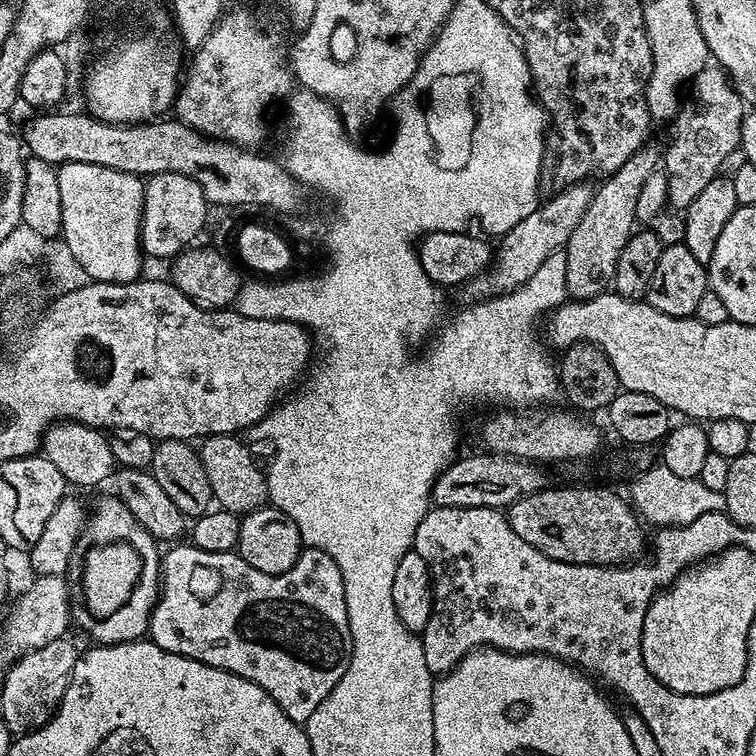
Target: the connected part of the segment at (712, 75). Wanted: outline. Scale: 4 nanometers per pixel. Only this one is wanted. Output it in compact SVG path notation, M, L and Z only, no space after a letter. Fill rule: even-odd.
M706 66L692 79L686 99L670 124L672 145L662 154L662 168L668 177L669 209L688 209L690 202L698 198L699 192L720 175L720 167L730 150L740 147L745 111L744 101L732 87L731 79L723 68Z

